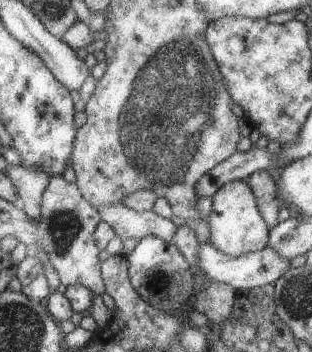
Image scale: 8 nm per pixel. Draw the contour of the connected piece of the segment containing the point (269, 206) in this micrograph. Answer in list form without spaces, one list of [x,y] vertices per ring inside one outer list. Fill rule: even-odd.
[[[258,170],[249,176],[247,182],[256,196],[262,217],[267,226],[272,229],[279,223],[279,211],[283,204],[278,199],[278,188],[271,178],[271,174],[266,170]]]

